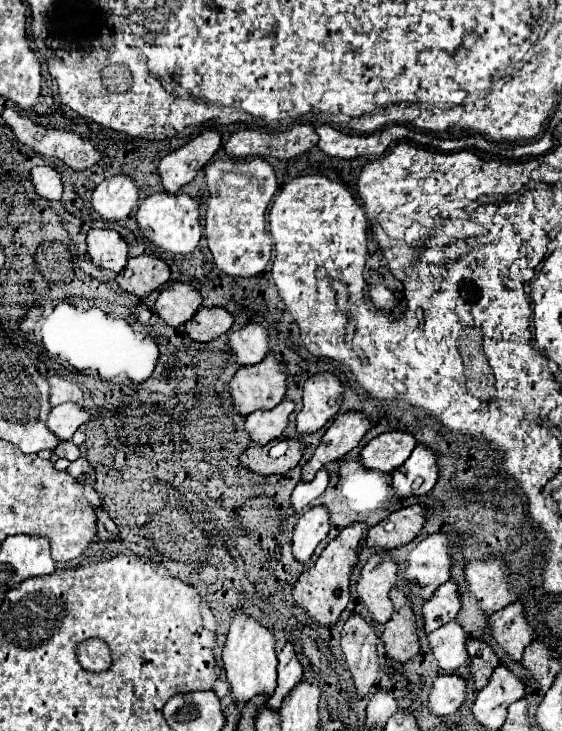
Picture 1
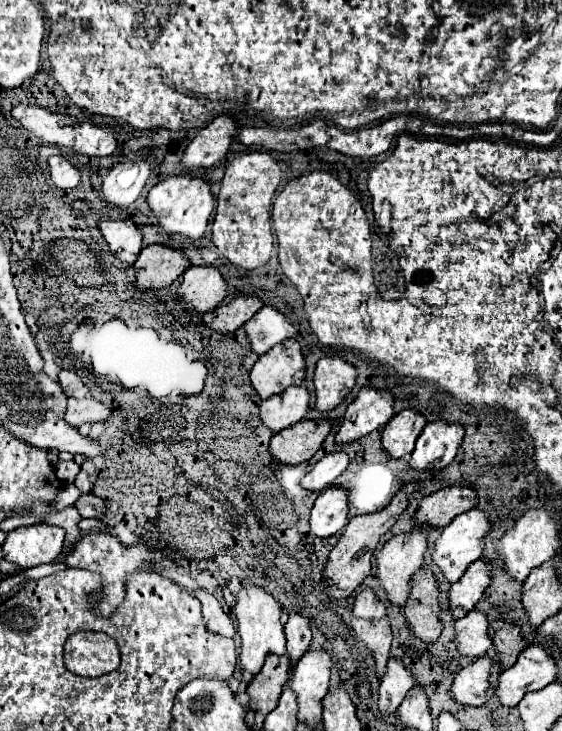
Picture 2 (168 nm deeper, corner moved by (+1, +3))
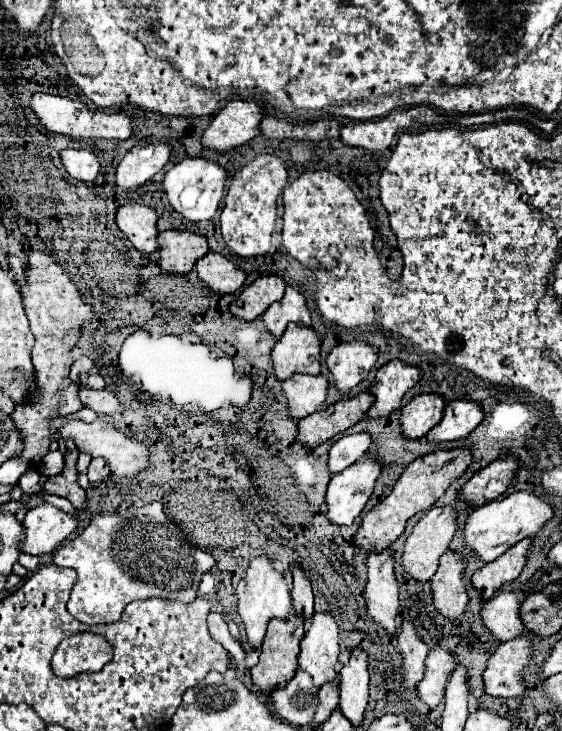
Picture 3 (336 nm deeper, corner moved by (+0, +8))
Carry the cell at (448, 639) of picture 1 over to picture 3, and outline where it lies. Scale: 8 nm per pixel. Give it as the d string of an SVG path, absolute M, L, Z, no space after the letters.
M501 592L499 596L487 600L481 608L483 626L497 642L507 642L517 638L523 632L519 620L519 604L523 596L515 592Z

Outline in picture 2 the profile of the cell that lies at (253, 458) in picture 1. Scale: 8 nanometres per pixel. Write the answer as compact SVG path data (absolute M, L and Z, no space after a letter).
M302 419L272 437L270 453L288 465L310 461L334 425L330 419Z

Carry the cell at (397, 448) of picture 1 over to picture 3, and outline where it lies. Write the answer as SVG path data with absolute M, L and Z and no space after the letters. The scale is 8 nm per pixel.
M419 394L401 408L401 432L409 440L423 438L443 416L443 398L437 394Z

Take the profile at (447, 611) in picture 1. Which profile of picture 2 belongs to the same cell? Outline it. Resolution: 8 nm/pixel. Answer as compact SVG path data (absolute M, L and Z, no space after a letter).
M478 559L468 567L464 577L456 581L450 589L450 607L454 617L466 617L468 611L476 607L480 597L492 583L492 563Z

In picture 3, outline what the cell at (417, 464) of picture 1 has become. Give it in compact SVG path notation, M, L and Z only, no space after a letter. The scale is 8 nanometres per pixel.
M453 400L445 406L443 418L425 436L427 442L453 442L467 438L483 420L483 412L477 402Z

